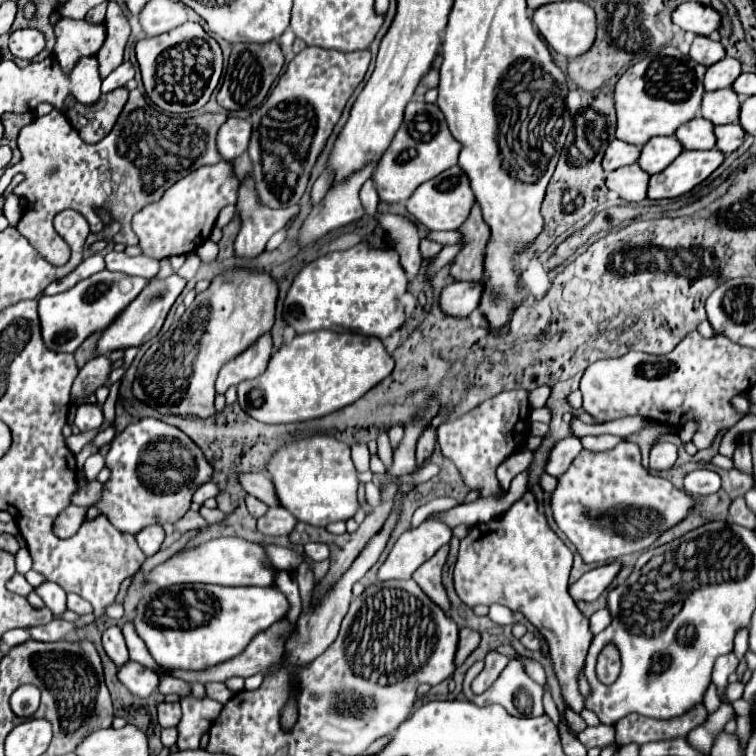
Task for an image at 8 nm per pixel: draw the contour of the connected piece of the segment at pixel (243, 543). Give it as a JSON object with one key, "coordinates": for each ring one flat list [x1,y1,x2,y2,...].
{"coordinates":[[215,538,211,542,201,542,201,546,187,548,173,554,159,566,155,566,145,584,157,584,159,588,169,588,173,584,223,584,223,586,271,586,273,570,259,544,243,538]]}

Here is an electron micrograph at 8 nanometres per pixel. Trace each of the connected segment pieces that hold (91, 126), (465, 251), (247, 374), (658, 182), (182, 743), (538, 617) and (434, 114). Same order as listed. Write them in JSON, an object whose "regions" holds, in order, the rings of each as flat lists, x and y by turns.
{"regions":[[[117,88,111,94,103,94,91,106,79,104,77,100,73,100,73,96,69,96,65,100,65,116,69,118,71,126,79,132,83,142,97,144,111,132,117,116,121,114,127,102,127,94,127,88]],[[475,204,469,218,459,228,463,248,455,256,449,274,455,280,479,282,483,278,483,254,489,242,489,226,481,218,481,208]],[[265,332,247,350,243,350,243,354,223,364,223,370,219,372,217,378,217,394,225,394,229,386,237,386,243,380,261,376,267,368,267,360,271,358,271,352,273,352,271,334]],[[717,148,699,152,699,150,683,150,671,166,667,166,663,172,651,176,649,180,649,198,675,198,691,188,695,188,699,182,703,182,715,168,719,168,723,162,723,154,719,154]],[[189,694,181,698,181,708,183,708,183,718,177,726,179,728,177,746,179,750,199,748,201,736,209,730,211,722,219,716,222,705,211,700,209,696,195,698]],[[531,492,519,498,501,518,487,526,473,526,471,534,461,540,453,580,455,592,467,606,503,604,521,612,543,636,549,648,555,676,561,684,563,702,573,712,583,710,583,696,577,686,579,670,591,644,589,618,569,596,569,570,573,564,571,550,549,528,545,514,537,512]],[[409,102,405,108,405,120,397,130,391,146,383,152,375,172,373,184,383,202,405,202,419,184,435,178,447,168,457,164,461,144,451,136,445,116,437,104]]]}

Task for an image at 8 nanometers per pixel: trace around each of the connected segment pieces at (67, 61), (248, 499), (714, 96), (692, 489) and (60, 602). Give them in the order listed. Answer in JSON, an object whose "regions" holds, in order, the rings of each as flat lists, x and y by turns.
{"regions":[[[61,16,53,28,57,36,55,56,63,70,71,70,79,56,93,56,107,36,105,24,89,24,87,20,73,20,67,16]],[[245,496,245,504,247,504,247,508,249,508,249,514,255,516,255,518,259,518,259,516,263,516,263,514,267,512,267,504,259,502,259,500,253,498,253,496]],[[731,88,705,92,701,102,701,116,713,124,731,124,739,118,739,108,741,100]],[[699,468,685,476,683,486,691,496,709,496,721,488,721,478,709,468]],[[45,582,35,592,43,598,45,606,53,612,53,618,63,616,63,612,67,610,67,594,61,586,55,586,53,582]]]}

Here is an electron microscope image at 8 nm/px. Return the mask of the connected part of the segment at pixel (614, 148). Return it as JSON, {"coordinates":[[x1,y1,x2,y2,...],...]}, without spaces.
{"coordinates":[[611,140,605,150,605,156,603,156,603,170,611,172,615,168,629,166,639,160,639,152,641,152,639,146,633,146,633,144,621,142,621,140]]}

